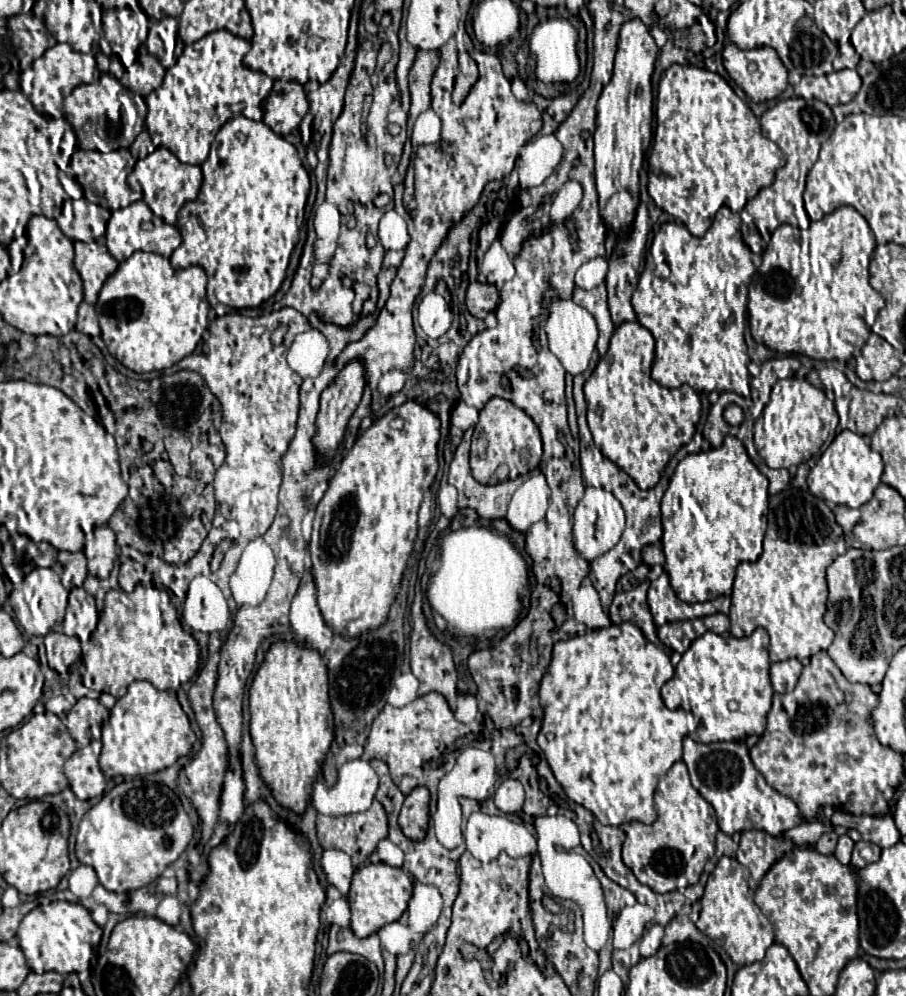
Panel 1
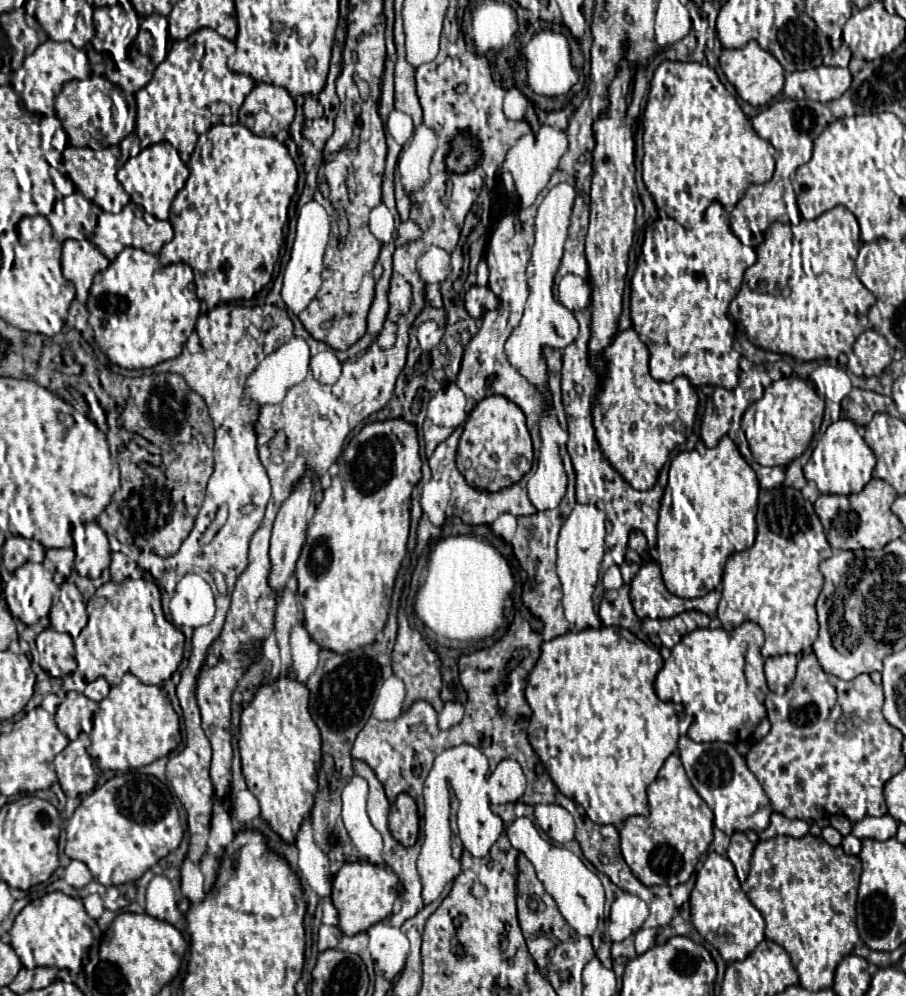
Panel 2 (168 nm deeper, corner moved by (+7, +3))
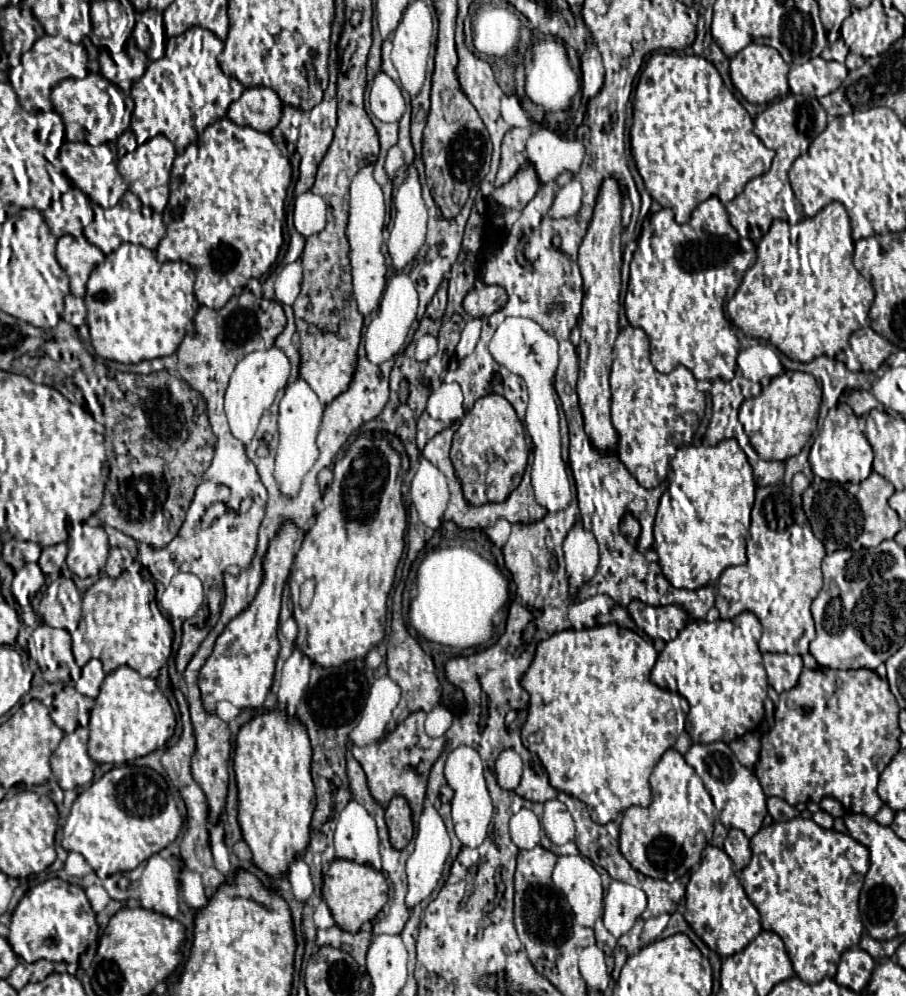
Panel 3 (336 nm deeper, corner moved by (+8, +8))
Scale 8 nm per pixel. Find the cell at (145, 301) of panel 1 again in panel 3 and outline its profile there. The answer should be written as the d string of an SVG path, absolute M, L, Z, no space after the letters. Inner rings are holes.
M122 243L116 251L106 255L106 261L94 269L86 285L86 307L88 307L88 327L92 337L92 347L102 359L118 363L140 363L146 359L158 359L172 355L186 335L186 327L194 319L194 271L182 261L160 263L154 251Z

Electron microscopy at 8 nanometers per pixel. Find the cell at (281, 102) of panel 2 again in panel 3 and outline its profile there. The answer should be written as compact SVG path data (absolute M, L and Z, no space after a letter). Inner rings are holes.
M248 87L242 93L242 97L230 105L228 117L238 125L250 125L252 129L270 133L282 117L282 101L280 101L278 93L274 93L274 89L270 89L270 87Z

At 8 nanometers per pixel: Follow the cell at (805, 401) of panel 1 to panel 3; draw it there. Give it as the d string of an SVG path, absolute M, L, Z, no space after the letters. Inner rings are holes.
M784 371L774 377L758 397L746 399L740 407L740 423L748 437L752 437L752 447L756 453L770 461L786 461L802 451L810 435L816 428L818 412L822 401L822 389L810 373Z

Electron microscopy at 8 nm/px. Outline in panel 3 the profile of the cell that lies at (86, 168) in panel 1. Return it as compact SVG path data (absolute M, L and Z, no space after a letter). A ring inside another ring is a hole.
M66 141L60 147L60 165L64 175L70 179L74 187L78 187L84 195L88 195L90 201L98 203L100 207L114 207L124 191L128 189L126 181L118 173L118 155L116 155L116 145L114 143L104 143L98 147L86 145L86 143L70 143Z

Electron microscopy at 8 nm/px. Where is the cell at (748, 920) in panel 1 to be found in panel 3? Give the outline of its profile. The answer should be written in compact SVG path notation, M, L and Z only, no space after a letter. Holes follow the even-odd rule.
M708 845L702 851L702 861L698 871L692 873L686 887L686 921L694 929L694 933L712 949L724 957L730 957L742 951L760 931L760 915L752 905L748 895L736 876L734 863L722 847Z

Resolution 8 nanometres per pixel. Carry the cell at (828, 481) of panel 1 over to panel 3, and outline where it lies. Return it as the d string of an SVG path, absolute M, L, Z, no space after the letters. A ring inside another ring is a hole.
M838 403L830 409L810 449L808 462L814 475L836 483L858 483L872 473L872 447L858 427L858 417L846 403Z

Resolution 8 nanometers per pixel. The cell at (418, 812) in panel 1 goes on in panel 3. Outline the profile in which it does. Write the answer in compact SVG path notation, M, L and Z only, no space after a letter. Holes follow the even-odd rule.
M402 795L392 797L390 805L386 807L386 825L390 829L390 841L396 849L404 849L412 841L414 837L412 811Z

